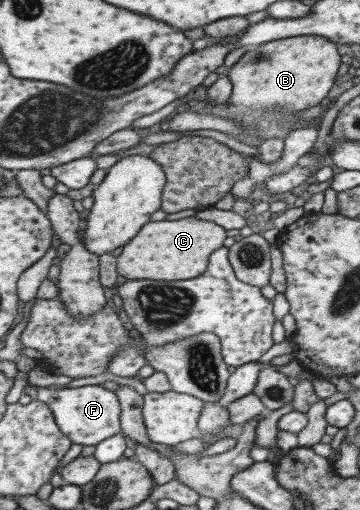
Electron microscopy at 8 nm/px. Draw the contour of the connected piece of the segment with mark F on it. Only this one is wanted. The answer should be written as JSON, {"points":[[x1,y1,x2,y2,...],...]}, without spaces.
{"points":[[95,384,74,388,35,386,36,399,47,405,52,412,57,428,78,445,96,445,103,439,120,432,118,398,113,391]]}

